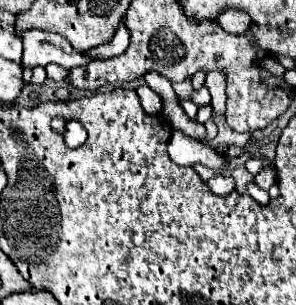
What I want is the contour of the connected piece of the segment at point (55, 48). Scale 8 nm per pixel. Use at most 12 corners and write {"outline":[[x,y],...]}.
{"outline":[[25,30],[23,66],[85,66],[87,56],[53,32]]}

